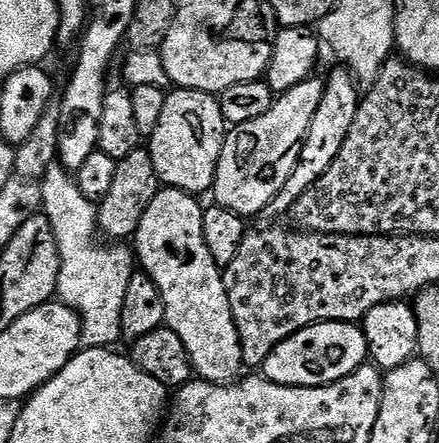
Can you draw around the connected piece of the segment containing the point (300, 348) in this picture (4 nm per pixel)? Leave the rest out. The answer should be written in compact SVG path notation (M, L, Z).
M323 321L306 327L290 339L278 343L266 358L262 373L273 385L300 385L309 389L315 385L333 385L365 364L368 344L363 328L351 321Z

